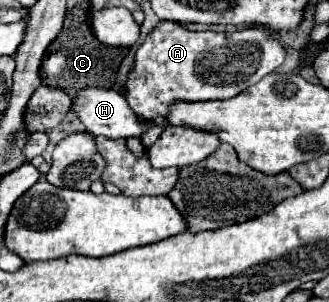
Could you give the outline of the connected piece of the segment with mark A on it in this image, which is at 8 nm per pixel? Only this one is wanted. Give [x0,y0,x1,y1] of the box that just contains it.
[126,23,286,119]

